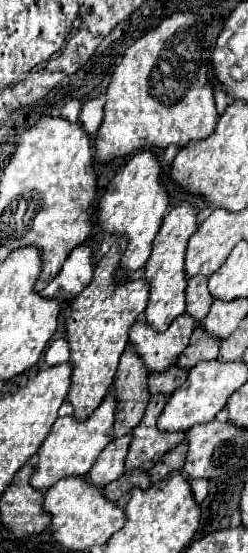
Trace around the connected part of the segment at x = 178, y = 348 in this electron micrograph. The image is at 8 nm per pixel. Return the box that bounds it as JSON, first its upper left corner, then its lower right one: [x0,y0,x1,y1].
[128,313,194,373]

